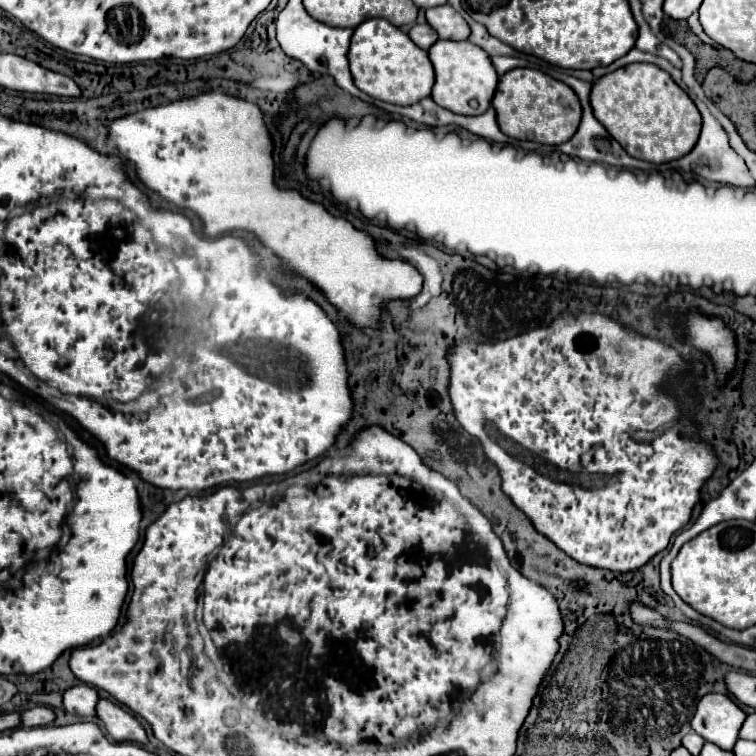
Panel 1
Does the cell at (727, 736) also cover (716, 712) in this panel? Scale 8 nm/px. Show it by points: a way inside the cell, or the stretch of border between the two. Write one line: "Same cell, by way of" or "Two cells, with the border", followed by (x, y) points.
Same cell, by way of (715, 725)

